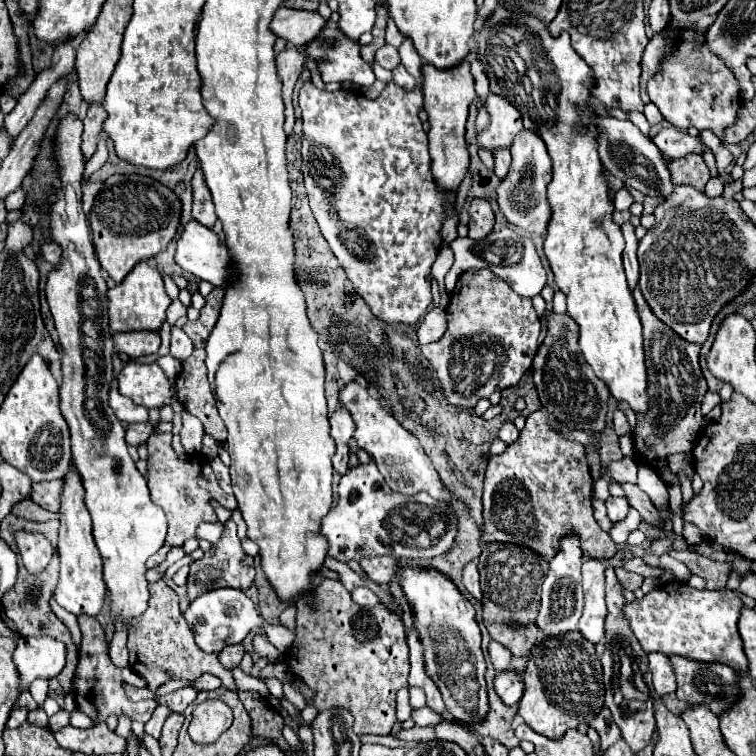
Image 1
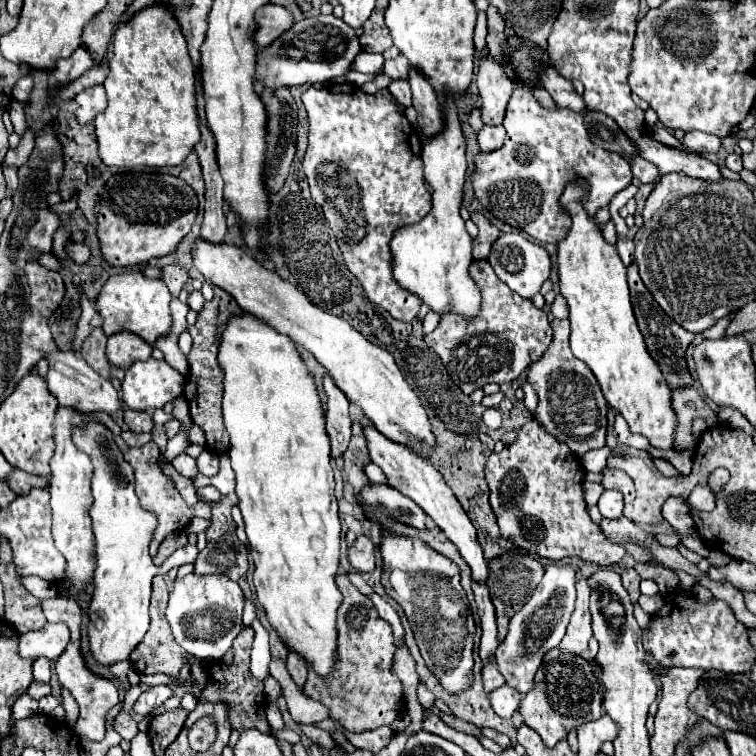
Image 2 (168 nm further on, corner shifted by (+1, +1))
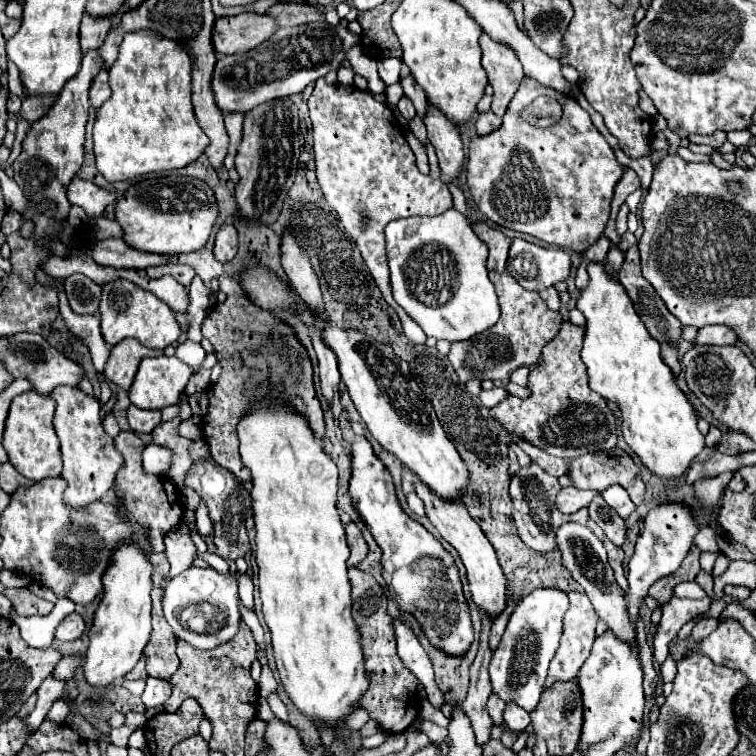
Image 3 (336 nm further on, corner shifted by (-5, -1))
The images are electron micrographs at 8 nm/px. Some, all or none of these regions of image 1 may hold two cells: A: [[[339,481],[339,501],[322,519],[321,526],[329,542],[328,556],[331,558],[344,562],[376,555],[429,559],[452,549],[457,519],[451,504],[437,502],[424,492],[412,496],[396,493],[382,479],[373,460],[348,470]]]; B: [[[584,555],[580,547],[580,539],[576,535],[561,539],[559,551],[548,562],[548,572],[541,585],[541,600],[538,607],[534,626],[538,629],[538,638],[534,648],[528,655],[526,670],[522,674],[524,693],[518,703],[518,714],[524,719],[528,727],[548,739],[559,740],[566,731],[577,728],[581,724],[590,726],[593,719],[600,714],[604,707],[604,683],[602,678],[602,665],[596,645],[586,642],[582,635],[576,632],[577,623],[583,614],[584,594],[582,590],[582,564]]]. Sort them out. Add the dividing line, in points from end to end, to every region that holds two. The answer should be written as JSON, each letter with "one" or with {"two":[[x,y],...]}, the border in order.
{"A":"one","B":{"two":[[575,631],[570,630],[537,643]]}}

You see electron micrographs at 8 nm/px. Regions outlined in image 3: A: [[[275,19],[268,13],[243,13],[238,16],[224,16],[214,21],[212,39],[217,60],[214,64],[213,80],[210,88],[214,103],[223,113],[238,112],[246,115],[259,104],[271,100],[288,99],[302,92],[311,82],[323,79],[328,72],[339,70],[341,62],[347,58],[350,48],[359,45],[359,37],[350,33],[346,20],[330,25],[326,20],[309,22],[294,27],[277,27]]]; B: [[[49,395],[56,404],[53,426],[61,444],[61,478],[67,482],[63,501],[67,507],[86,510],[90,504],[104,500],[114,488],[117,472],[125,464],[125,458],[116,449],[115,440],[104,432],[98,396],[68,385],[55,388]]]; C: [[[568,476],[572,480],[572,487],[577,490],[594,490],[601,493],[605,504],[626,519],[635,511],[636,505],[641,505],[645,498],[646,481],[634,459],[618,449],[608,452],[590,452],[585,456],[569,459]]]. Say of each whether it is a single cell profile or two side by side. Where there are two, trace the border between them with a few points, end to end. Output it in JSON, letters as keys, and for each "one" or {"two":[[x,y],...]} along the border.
{"A":{"two":[[277,27],[267,39],[251,50],[217,55]]},"B":"one","C":{"two":[[600,492],[606,487],[617,483],[629,495],[635,505]]}}

